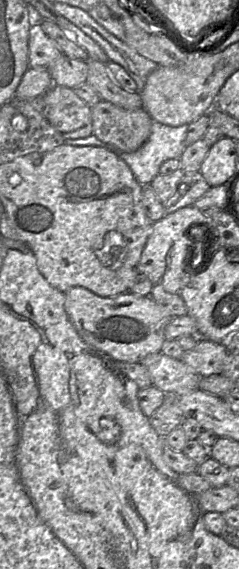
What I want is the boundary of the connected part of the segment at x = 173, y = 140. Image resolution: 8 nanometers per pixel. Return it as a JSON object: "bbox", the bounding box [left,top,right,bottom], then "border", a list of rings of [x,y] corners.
{"bbox":[65,121,188,185],"border":[[[157,121],[152,122],[151,133],[147,141],[136,151],[126,153],[113,145],[100,141],[96,136],[68,139],[65,144],[71,146],[98,146],[118,155],[131,169],[141,185],[149,185],[159,174],[160,166],[168,159],[180,159],[185,149],[185,137],[188,125],[169,126]]]}

